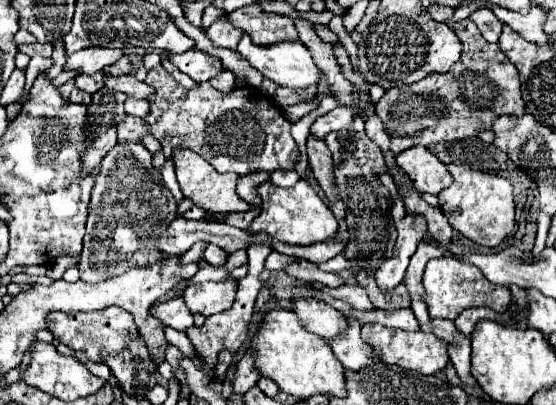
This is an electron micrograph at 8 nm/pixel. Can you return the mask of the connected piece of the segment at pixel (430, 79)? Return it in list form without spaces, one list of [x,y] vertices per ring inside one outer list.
[[[466,19],[454,25],[454,33],[462,41],[462,57],[448,73],[430,73],[418,83],[404,85],[404,89],[388,89],[376,103],[376,115],[382,119],[390,137],[394,155],[414,147],[432,145],[448,139],[476,137],[492,129],[496,117],[524,117],[526,105],[520,97],[520,79],[516,67],[508,61],[496,43],[488,43]]]

